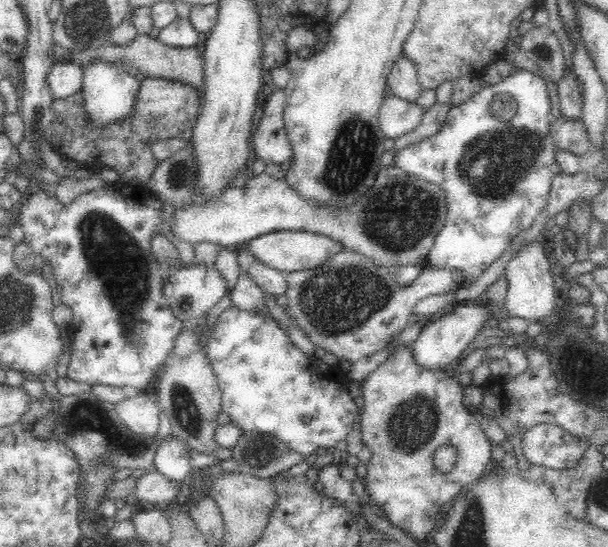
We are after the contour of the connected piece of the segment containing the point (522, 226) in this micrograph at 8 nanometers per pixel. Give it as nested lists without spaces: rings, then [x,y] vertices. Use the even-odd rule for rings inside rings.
[[[517,69],[501,82],[493,85],[484,85],[478,93],[475,93],[464,103],[452,106],[448,111],[442,128],[438,129],[435,135],[423,141],[412,143],[405,149],[402,149],[402,151],[395,153],[394,163],[400,171],[423,183],[436,185],[439,189],[442,189],[446,195],[446,221],[444,221],[444,225],[442,225],[442,229],[440,229],[438,235],[435,235],[434,243],[432,243],[432,248],[427,256],[429,268],[456,270],[462,273],[462,277],[464,277],[462,283],[474,281],[478,276],[481,276],[481,273],[484,273],[486,269],[493,266],[493,264],[504,255],[509,249],[514,237],[524,232],[525,229],[532,227],[534,220],[537,220],[537,215],[546,207],[548,201],[550,201],[552,179],[555,177],[555,174],[552,173],[552,169],[550,168],[552,164],[555,163],[553,139],[550,134],[552,123],[550,114],[550,98],[548,97],[548,90],[544,78],[534,74],[534,72]]]

